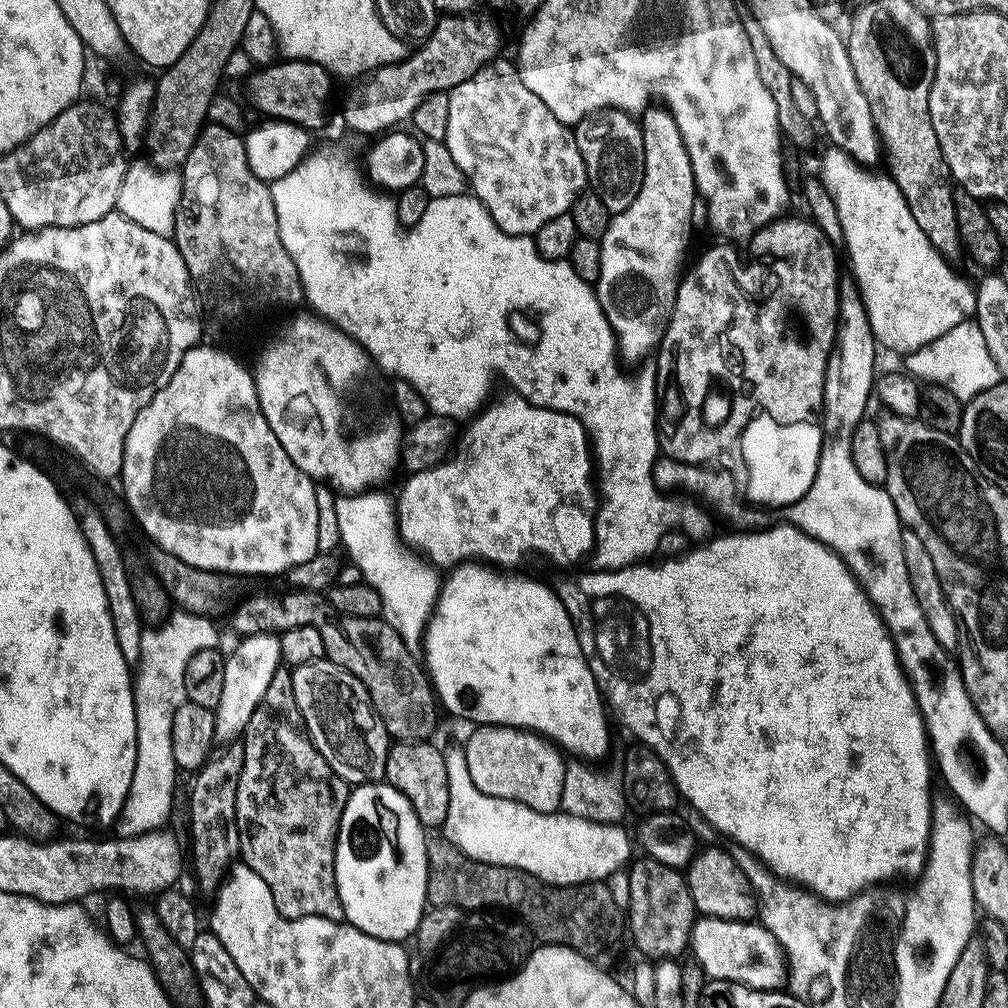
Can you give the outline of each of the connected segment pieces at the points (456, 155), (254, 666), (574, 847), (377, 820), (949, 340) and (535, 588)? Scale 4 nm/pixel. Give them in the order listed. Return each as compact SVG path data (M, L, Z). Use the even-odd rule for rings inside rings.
M493 59L448 92L450 98L450 123L446 126L444 144L458 164L458 169L467 180L471 195L482 202L482 206L494 218L503 232L512 236L532 236L542 222L558 218L558 214L569 211L576 197L585 191L588 184L586 166L576 145L573 129L562 123L522 82L519 67L508 60Z
M263 631L248 634L232 653L227 653L222 678L222 702L214 710L217 741L232 742L243 733L250 722L250 714L254 714L258 702L262 702L262 694L266 694L266 686L270 686L270 678L274 678L274 670L281 667L279 635Z
M463 747L447 749L444 761L450 782L450 806L446 810L442 836L471 860L504 864L509 870L521 868L529 872L524 873L529 877L545 880L545 885L567 886L607 881L607 876L614 875L633 859L633 841L620 824L595 824L560 812L539 812L518 802L482 794L474 786L470 770L466 770ZM600 852L604 852L604 864L600 864Z
M387 782L357 784L348 793L336 835L336 885L344 920L379 940L404 942L416 931L426 911L428 840L410 802Z
M971 319L964 320L954 330L946 330L934 342L916 348L903 357L903 371L920 382L941 384L957 396L961 402L973 400L979 392L993 388L1001 379L1002 373L996 368L996 363L988 347L982 330Z
M464 564L451 569L447 573L448 580L446 576L446 579L440 585L440 595L436 598L432 619L428 621L422 645L422 660L426 665L428 679L439 703L440 700L444 703L446 711L453 712L454 715L461 716L464 720L473 720L471 722L473 725L505 724L511 728L523 728L551 740L565 753L573 752L576 755L573 757L583 758L588 762L596 762L592 760L596 760L599 756L604 756L608 752L608 720L604 717L606 700L600 687L596 685L594 674L584 657L584 651L580 645L580 633L574 623L574 616L572 620L567 606L546 585L539 584L536 580L523 580L520 576L512 577L512 574L495 576L494 573L486 572L482 568L485 567L476 564Z

